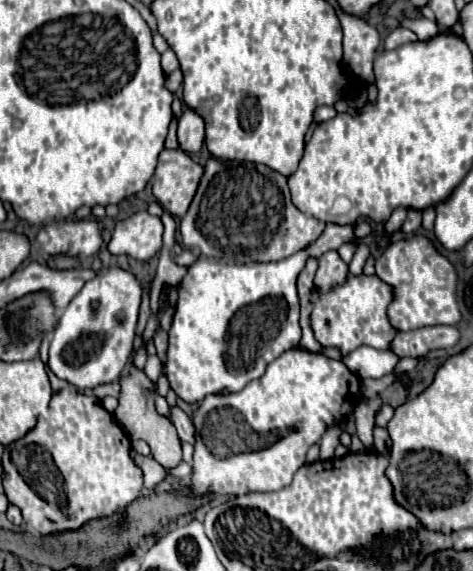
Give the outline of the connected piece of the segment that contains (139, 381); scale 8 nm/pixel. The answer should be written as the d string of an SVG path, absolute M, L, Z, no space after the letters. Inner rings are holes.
M131 367L125 375L119 377L121 393L119 393L119 405L115 409L115 419L121 425L121 429L129 435L129 439L145 439L153 451L153 459L161 463L163 467L175 467L181 461L181 441L177 437L177 431L173 423L167 417L157 415L155 411L155 397L157 397L157 387L155 383L145 375L143 369Z

